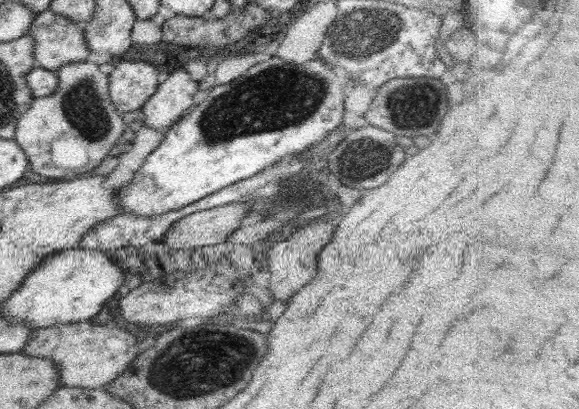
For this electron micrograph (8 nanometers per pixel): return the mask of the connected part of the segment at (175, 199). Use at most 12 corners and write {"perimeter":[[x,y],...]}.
{"perimeter":[[278,55],[169,127],[122,211],[176,210],[307,155],[348,75]]}

